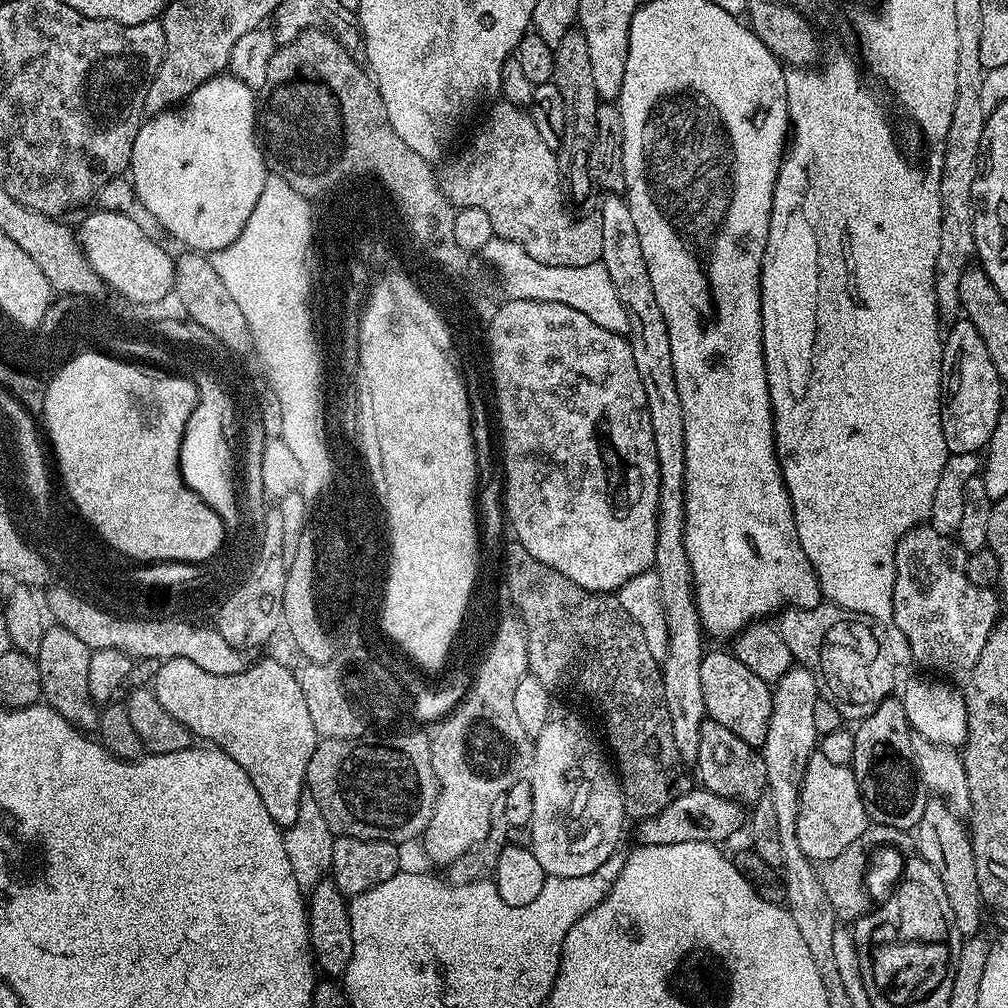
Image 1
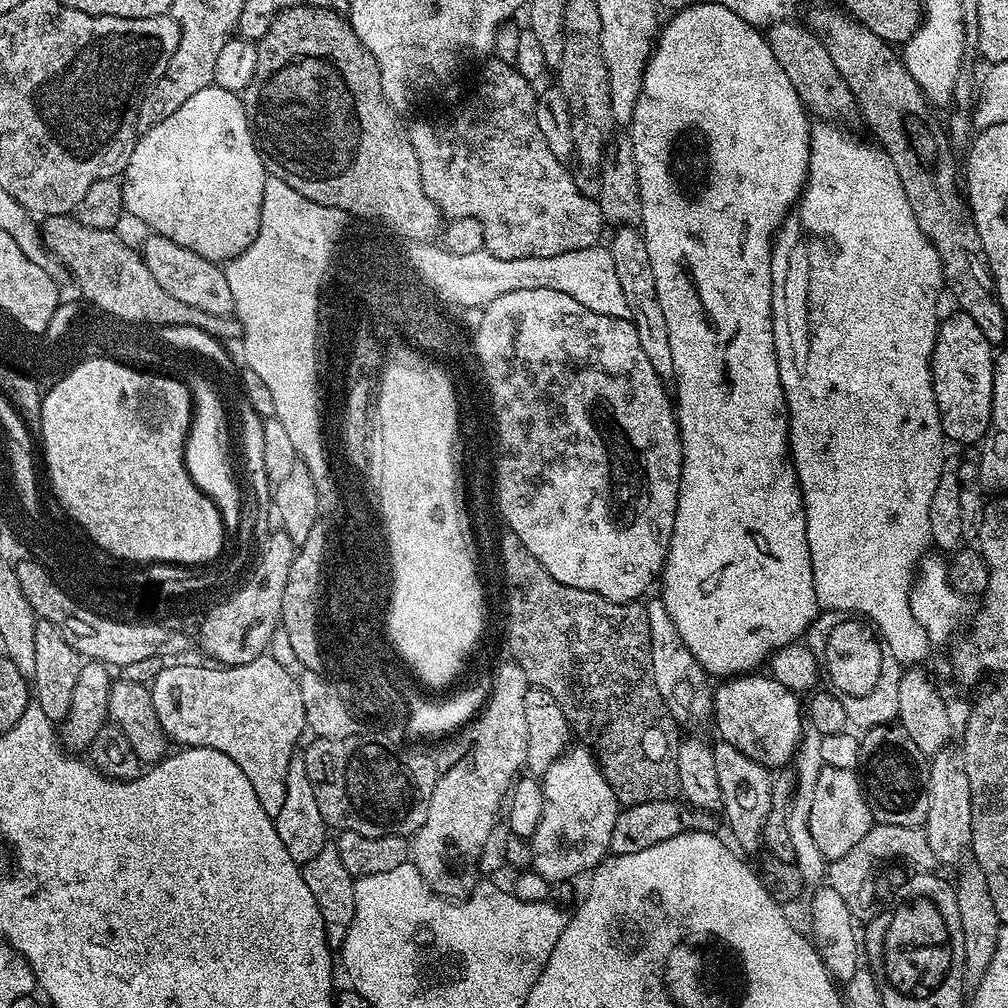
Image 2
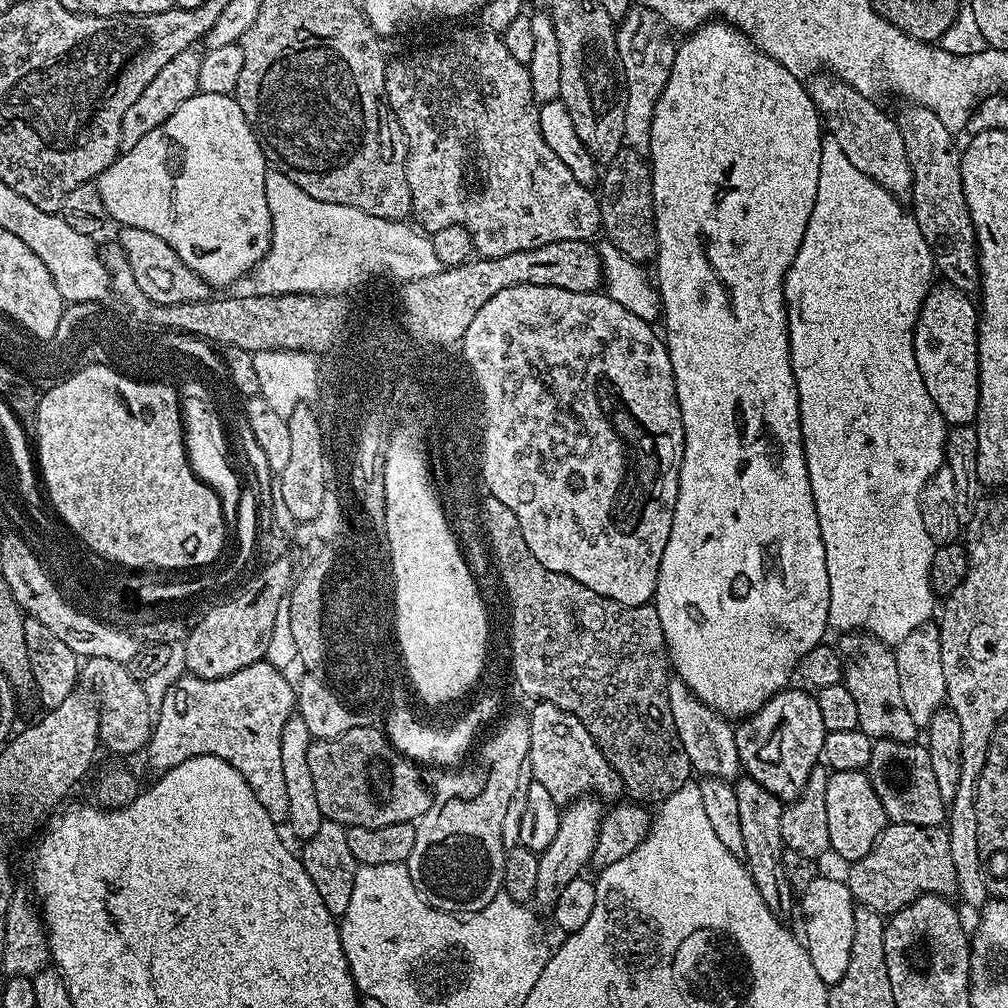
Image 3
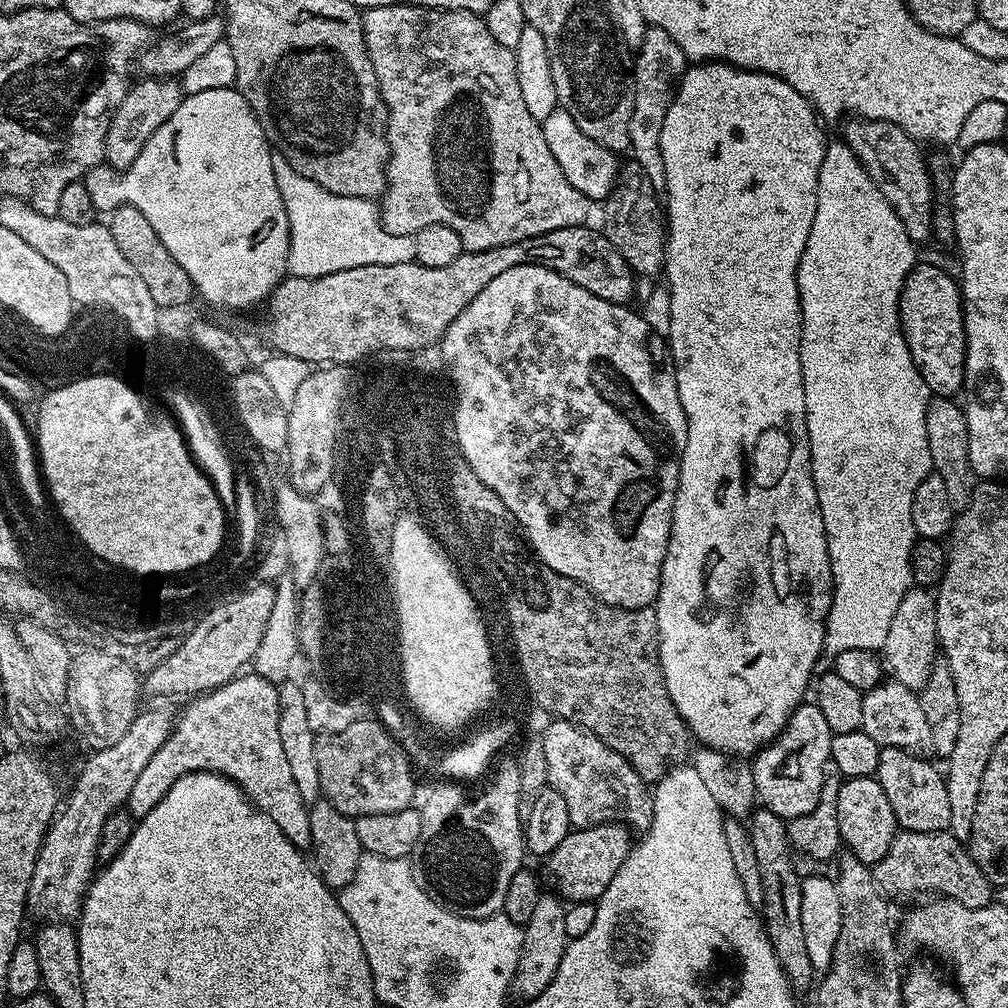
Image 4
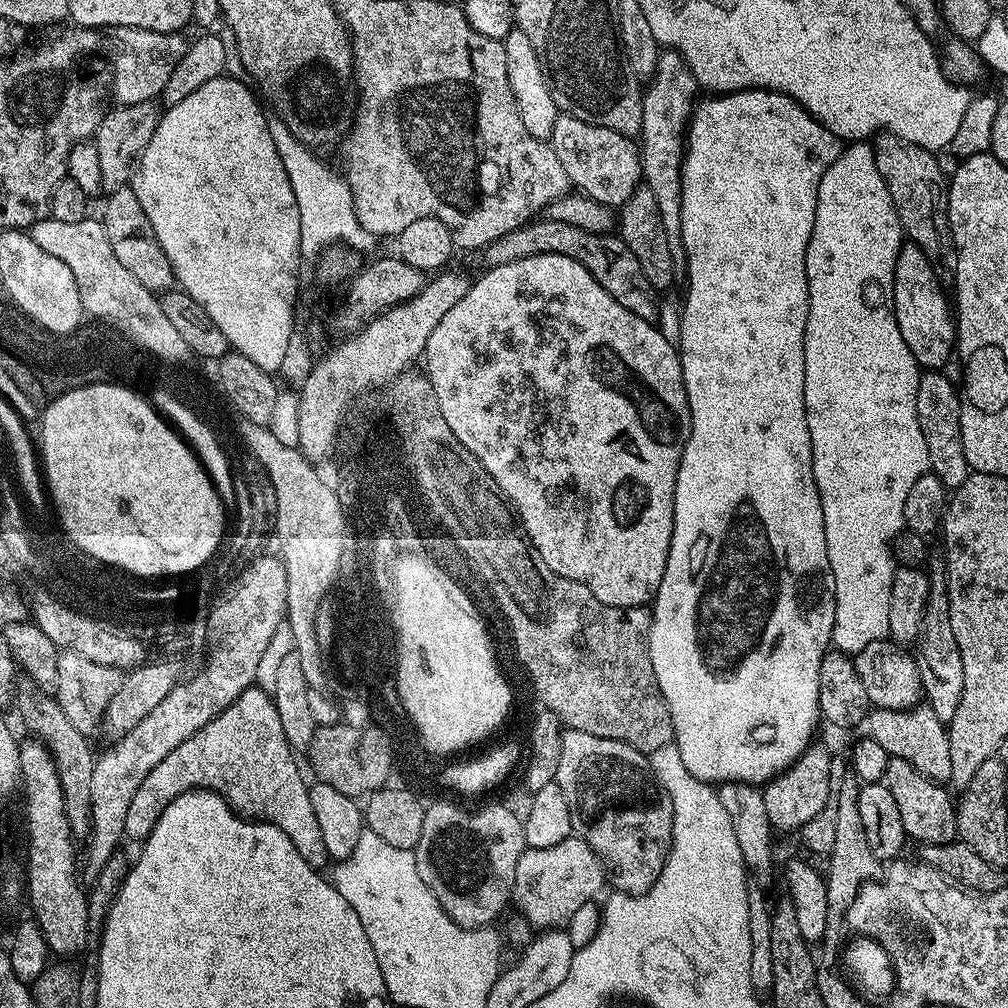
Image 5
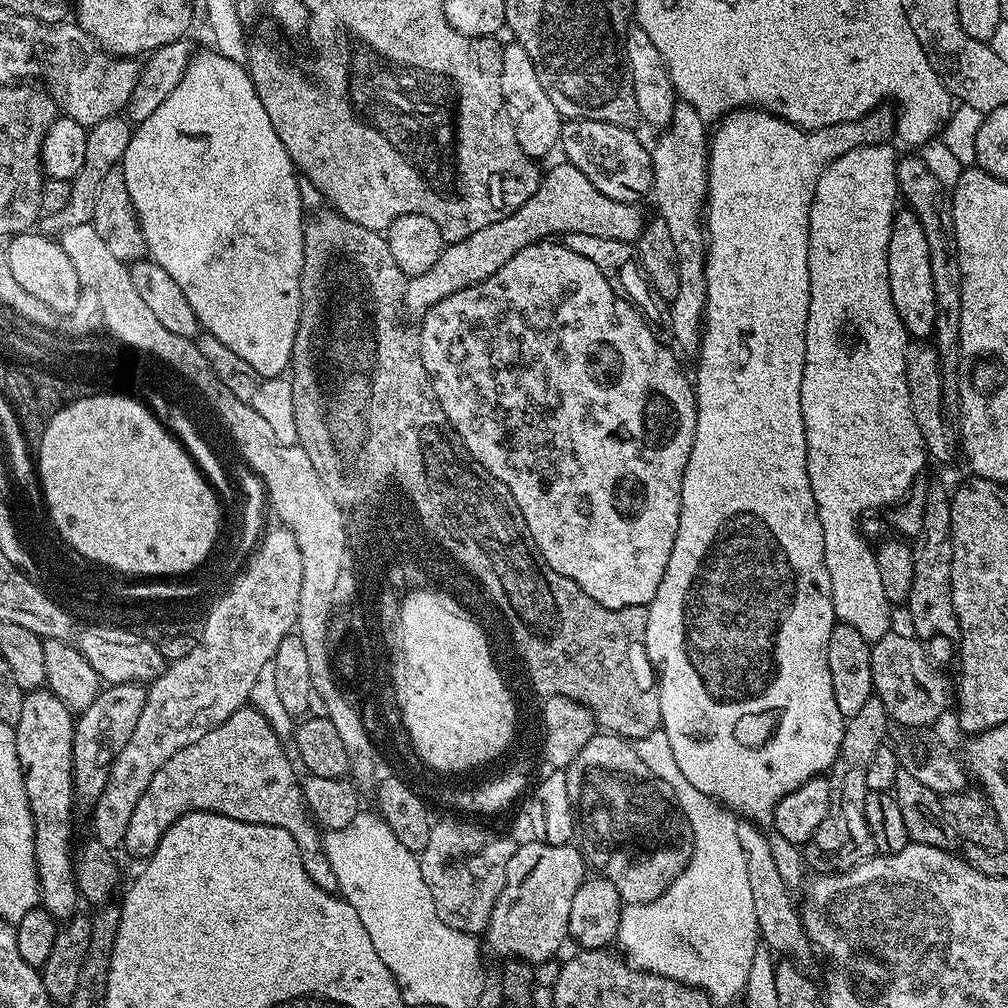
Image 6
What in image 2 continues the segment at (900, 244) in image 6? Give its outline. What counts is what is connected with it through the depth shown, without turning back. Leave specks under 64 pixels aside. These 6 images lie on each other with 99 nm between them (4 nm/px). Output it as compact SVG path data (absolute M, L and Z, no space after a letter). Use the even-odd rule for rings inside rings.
M953 311L953 316L945 315L936 332L936 345L932 351L932 385L934 386L934 402L938 402L938 414L942 422L945 441L956 444L976 444L988 435L988 427L992 421L992 395L994 394L994 345L988 341L986 334L978 330L974 318L965 312Z

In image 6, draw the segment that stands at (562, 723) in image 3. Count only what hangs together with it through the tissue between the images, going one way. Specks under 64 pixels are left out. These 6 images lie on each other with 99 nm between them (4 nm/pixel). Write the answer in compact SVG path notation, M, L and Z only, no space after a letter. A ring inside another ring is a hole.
M611 734L592 736L586 742L586 746L579 750L578 756L567 766L566 775L568 777L568 793L574 802L575 811L578 813L578 840L580 836L578 847L580 853L584 855L587 867L589 869L597 868L600 871L597 873L603 879L609 880L614 886L614 890L618 890L624 904L654 902L654 898L662 895L675 882L678 874L684 871L685 866L692 861L692 827L688 824L688 820L679 806L674 790L670 786L666 786L666 782L662 782L662 778L658 778L658 774L654 774L654 770L650 770L650 766L646 766L646 762L642 762L642 758L638 758L635 747L629 741Z

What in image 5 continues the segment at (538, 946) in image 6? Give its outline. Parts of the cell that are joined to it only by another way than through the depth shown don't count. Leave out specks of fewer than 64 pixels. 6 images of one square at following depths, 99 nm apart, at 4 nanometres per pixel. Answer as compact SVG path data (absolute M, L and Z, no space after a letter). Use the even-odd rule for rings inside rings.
M575 834L566 837L562 842L558 842L558 846L525 847L520 857L524 864L517 870L511 903L514 905L515 911L524 915L532 924L533 929L536 930L563 929L568 920L574 918L578 906L593 903L597 899L595 896L599 894L600 887L606 884L606 872L600 860L592 853L588 843Z

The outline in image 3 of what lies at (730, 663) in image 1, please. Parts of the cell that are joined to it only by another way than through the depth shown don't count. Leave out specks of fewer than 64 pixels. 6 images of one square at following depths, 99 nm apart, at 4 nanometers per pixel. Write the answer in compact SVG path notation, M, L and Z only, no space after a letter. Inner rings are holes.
M789 686L783 692L774 694L757 712L743 717L735 725L741 769L754 782L758 782L758 786L766 786L766 790L770 790L770 794L777 796L781 802L791 802L800 797L810 778L810 770L821 759L824 751L822 710L818 710L818 702L811 691L800 688Z

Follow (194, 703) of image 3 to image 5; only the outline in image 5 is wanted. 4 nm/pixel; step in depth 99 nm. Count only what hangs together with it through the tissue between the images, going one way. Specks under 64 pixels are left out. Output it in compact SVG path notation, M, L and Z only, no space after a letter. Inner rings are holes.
M251 686L225 712L220 712L202 730L194 733L189 740L182 742L178 750L170 750L146 778L142 778L142 786L134 794L129 808L122 818L124 832L132 840L143 842L148 839L153 826L158 822L162 810L174 802L183 792L193 790L211 790L219 792L228 803L229 808L237 814L247 814L253 821L261 824L273 824L296 844L296 849L317 870L329 863L326 842L322 842L318 830L318 818L314 818L314 806L310 806L308 793L309 781L304 781L300 768L296 765L297 753L286 742L286 734L282 734L282 722L278 722L278 710L274 706L271 695L259 686Z

